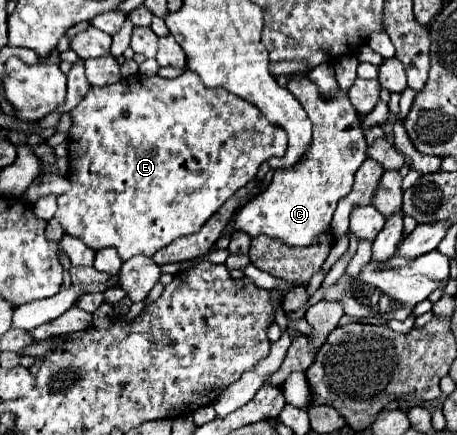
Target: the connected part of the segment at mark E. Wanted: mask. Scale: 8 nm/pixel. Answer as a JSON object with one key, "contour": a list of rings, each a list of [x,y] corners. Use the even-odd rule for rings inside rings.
{"contour":[[[186,69],[175,79],[163,79],[159,75],[147,77],[147,75],[131,75],[121,79],[119,83],[107,85],[107,87],[89,87],[87,95],[79,101],[79,105],[71,111],[71,129],[69,129],[69,139],[67,139],[67,149],[69,149],[69,181],[71,181],[71,191],[63,193],[57,197],[57,213],[55,219],[63,225],[65,233],[71,237],[81,239],[87,247],[91,249],[105,249],[105,247],[115,247],[119,257],[123,261],[135,257],[135,255],[145,255],[151,257],[159,249],[167,247],[175,239],[183,235],[191,235],[199,231],[205,221],[241,187],[245,187],[257,173],[259,165],[265,163],[271,157],[281,157],[287,149],[287,135],[281,131],[277,125],[271,125],[255,105],[243,101],[241,97],[235,97],[227,93],[225,89],[207,89],[199,75],[195,75],[190,69]]]}

